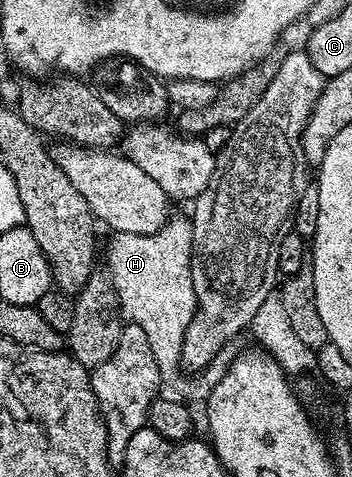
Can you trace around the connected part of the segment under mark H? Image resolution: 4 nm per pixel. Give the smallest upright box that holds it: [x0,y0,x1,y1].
[107,216,197,380]

